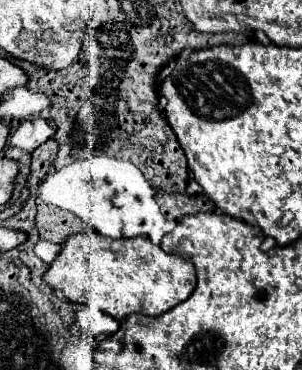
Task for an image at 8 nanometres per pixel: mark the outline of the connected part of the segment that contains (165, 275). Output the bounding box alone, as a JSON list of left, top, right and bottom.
[43,232,197,320]

